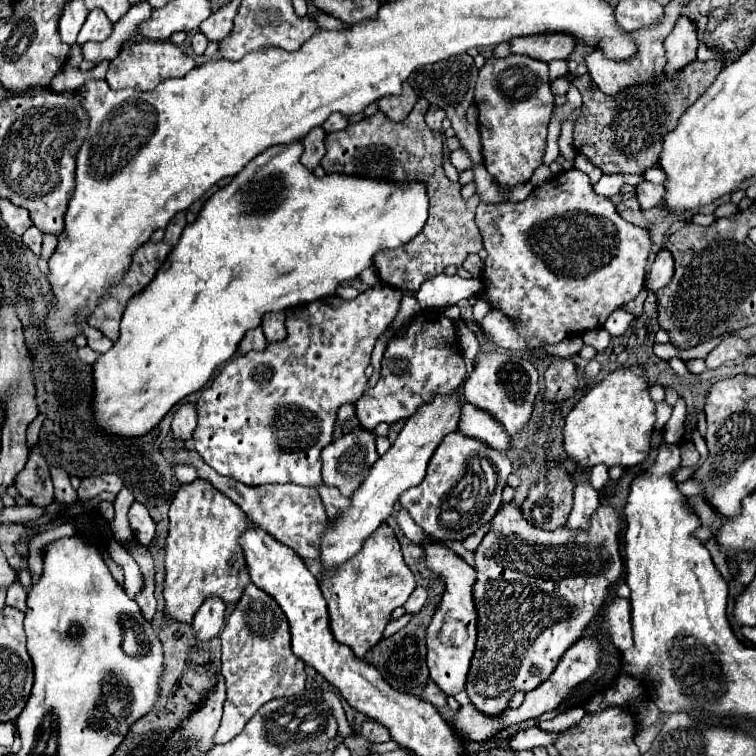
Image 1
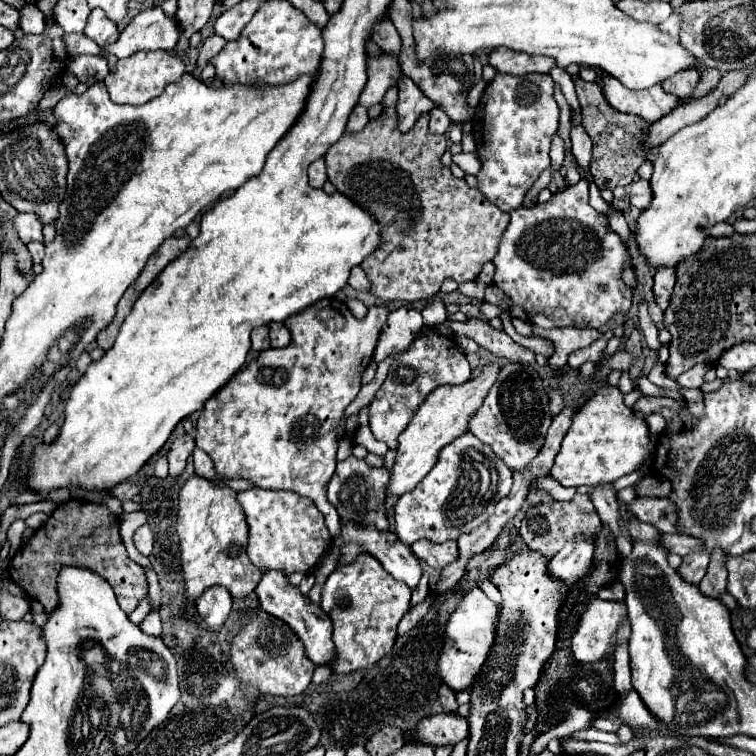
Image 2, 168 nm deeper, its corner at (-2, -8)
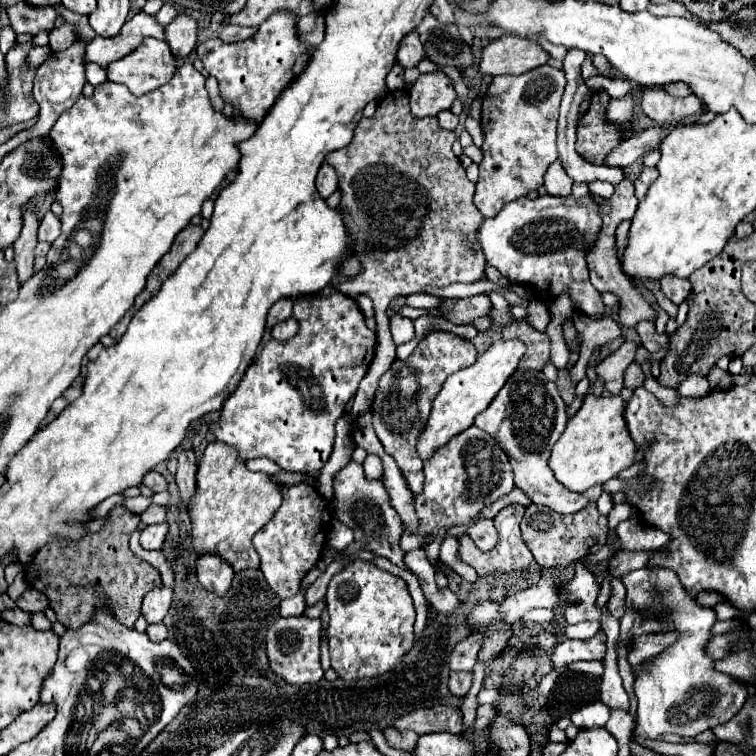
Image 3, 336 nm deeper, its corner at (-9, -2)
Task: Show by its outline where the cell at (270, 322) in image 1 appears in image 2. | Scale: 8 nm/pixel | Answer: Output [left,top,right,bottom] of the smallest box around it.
[271,323,291,347]

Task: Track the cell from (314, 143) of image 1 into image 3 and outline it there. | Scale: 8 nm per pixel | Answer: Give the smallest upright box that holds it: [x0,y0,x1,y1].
[316,163,338,199]

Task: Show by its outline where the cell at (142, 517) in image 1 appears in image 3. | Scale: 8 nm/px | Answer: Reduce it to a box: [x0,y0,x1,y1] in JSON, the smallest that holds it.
[140,523,168,549]

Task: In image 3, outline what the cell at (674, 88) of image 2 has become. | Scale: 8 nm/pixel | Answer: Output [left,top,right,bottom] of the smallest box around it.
[664,83,692,97]

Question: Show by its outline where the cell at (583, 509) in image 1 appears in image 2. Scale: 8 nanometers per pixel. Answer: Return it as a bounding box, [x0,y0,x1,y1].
[547,539,594,585]

